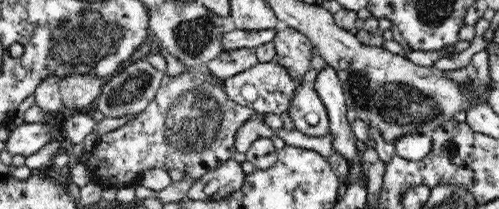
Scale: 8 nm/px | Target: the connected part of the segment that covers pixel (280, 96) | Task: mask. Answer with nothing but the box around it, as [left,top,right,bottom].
[222,62,301,116]

